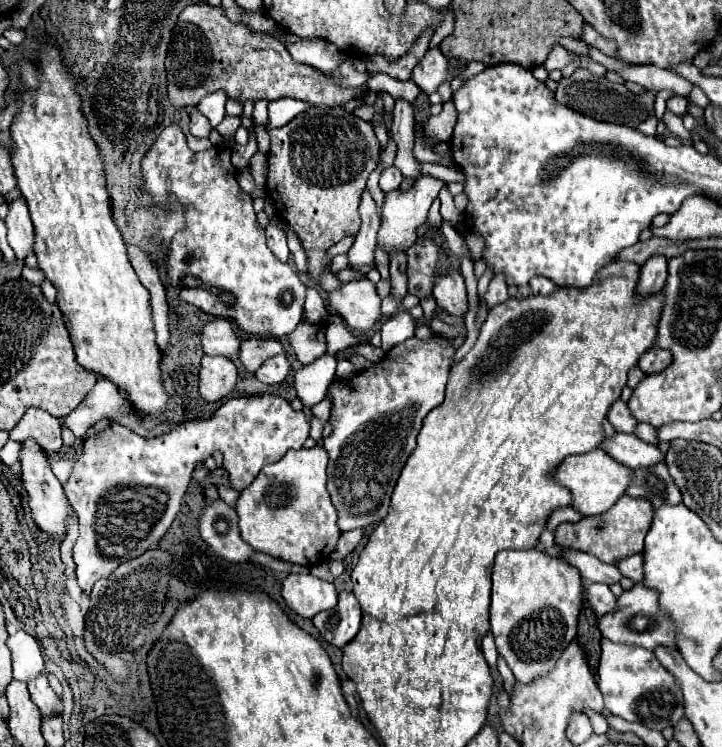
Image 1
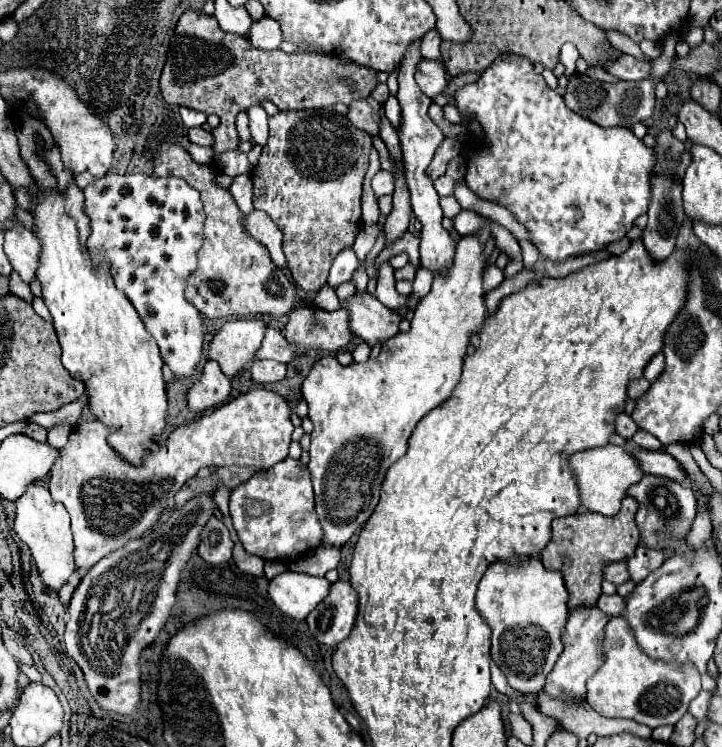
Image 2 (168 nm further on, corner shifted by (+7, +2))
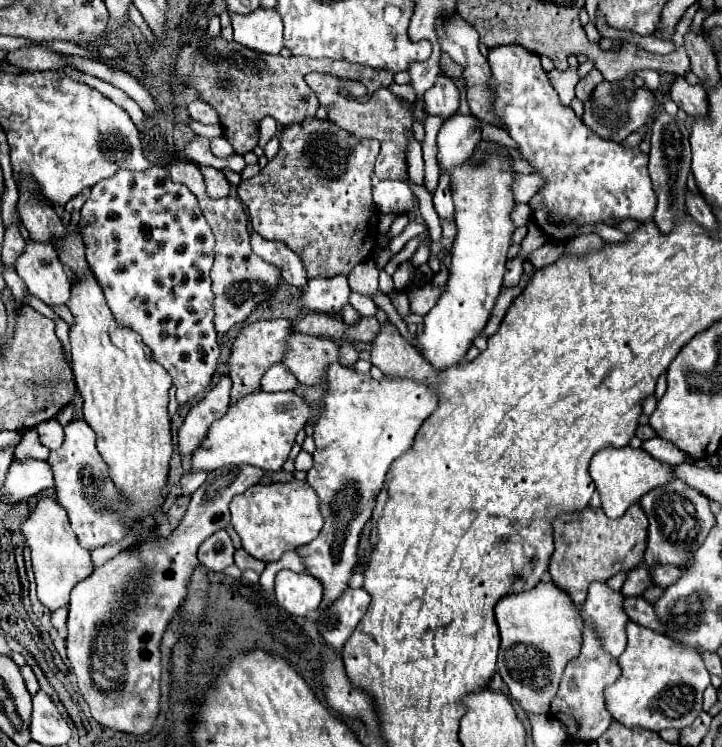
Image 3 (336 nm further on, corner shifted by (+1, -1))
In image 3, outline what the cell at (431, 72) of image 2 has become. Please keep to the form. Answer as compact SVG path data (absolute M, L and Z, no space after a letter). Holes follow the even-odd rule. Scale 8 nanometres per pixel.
M439 75L437 83L423 95L423 101L427 115L439 115L443 119L449 119L459 109L459 89L453 79Z

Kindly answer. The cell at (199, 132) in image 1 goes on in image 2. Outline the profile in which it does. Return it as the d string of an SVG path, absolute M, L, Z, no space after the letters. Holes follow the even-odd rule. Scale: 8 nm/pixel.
M197 126L197 128L189 128L189 130L187 130L187 136L189 136L189 140L191 140L193 144L199 144L199 146L211 146L211 144L213 144L213 136L211 136L211 132L203 130L201 126Z

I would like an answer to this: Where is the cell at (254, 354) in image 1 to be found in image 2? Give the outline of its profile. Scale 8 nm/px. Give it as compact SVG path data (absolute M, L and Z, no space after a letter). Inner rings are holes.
M267 328L265 338L263 338L263 342L261 342L261 348L259 348L257 354L255 354L257 360L261 360L261 358L271 358L271 360L277 360L277 362L283 362L283 364L291 362L295 356L299 356L299 354L297 354L297 348L291 346L291 344L283 338L283 334L277 332L277 330L273 330L273 328Z

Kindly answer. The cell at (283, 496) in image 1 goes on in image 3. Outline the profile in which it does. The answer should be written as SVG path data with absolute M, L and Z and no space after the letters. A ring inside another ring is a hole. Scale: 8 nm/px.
M293 479L291 483L253 485L243 495L237 495L231 505L231 525L243 541L243 549L265 563L277 561L285 551L297 549L313 541L321 527L323 517L319 511L319 499L307 485L307 481Z

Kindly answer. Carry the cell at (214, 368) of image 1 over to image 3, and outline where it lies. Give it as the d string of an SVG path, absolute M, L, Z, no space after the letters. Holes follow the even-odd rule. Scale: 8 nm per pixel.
M225 375L219 383L201 399L197 405L191 407L189 415L185 417L183 425L179 427L179 453L181 457L191 457L191 453L199 447L199 441L207 435L207 429L213 421L223 417L229 409L229 391L231 379Z

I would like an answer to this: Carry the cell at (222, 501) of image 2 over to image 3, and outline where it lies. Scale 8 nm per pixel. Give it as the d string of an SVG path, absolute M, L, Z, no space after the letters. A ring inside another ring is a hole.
M237 549L237 551L235 551L235 565L237 565L241 571L253 569L253 571L261 573L261 571L265 569L265 563L259 561L259 559L255 559L255 557L251 557L245 549Z

